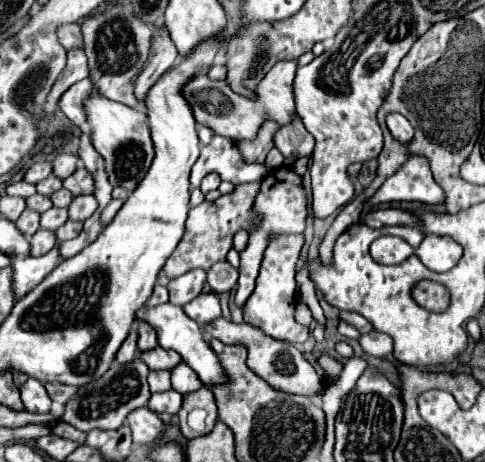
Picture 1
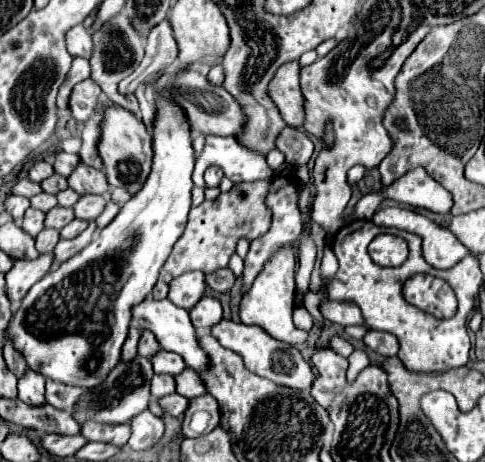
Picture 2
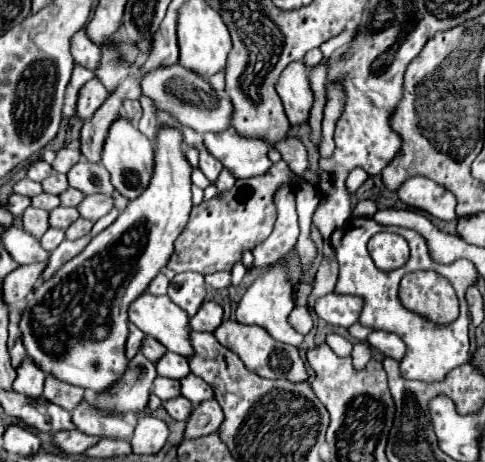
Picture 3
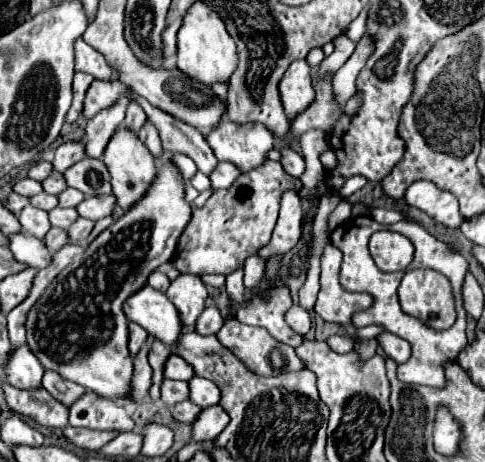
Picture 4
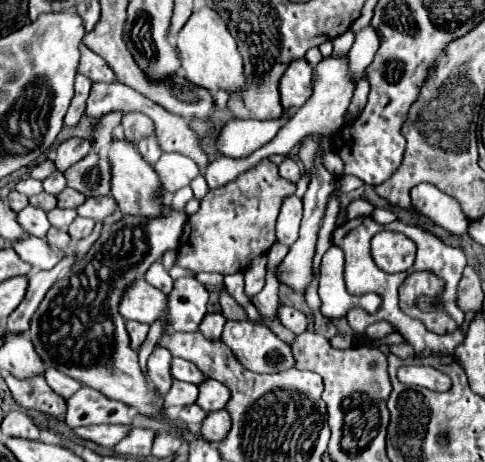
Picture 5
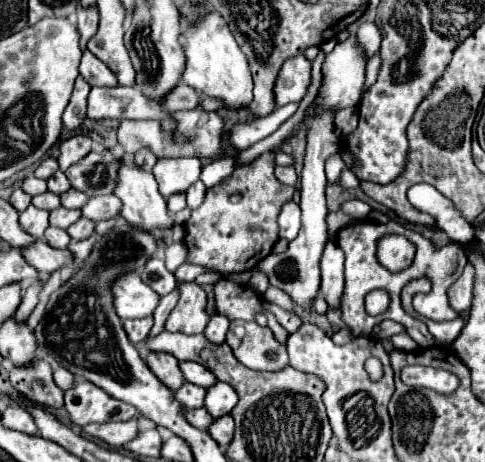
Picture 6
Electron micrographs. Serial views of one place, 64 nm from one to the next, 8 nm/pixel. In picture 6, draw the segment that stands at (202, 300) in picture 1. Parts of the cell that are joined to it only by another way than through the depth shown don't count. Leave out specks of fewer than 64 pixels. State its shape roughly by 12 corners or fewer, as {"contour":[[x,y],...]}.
{"contour":[[216,314],[204,336],[212,344],[224,344],[230,320]]}

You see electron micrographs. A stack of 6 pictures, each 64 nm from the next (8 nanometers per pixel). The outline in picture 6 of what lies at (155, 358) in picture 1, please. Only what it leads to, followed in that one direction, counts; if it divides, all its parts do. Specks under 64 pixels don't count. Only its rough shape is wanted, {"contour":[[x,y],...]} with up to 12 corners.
{"contour":[[180,362],[186,380],[210,388],[214,372],[196,362]]}

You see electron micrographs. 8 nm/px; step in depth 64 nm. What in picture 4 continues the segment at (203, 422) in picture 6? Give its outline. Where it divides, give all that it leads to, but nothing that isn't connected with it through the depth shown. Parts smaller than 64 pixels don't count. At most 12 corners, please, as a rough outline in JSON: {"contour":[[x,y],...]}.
{"contour":[[190,400],[174,406],[178,422],[192,424],[198,418],[200,406]]}

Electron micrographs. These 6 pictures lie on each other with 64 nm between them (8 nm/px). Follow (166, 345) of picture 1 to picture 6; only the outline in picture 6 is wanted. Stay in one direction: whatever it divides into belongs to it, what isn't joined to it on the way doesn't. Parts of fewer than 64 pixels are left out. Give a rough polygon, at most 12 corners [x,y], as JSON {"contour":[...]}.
{"contour":[[136,272],[112,286],[116,314],[152,316],[160,296]]}

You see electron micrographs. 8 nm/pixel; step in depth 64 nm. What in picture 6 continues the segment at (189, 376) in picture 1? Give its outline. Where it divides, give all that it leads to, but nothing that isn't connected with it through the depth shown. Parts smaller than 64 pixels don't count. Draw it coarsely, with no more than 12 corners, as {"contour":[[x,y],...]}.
{"contour":[[230,384],[208,388],[204,408],[214,418],[230,414],[238,394]]}

